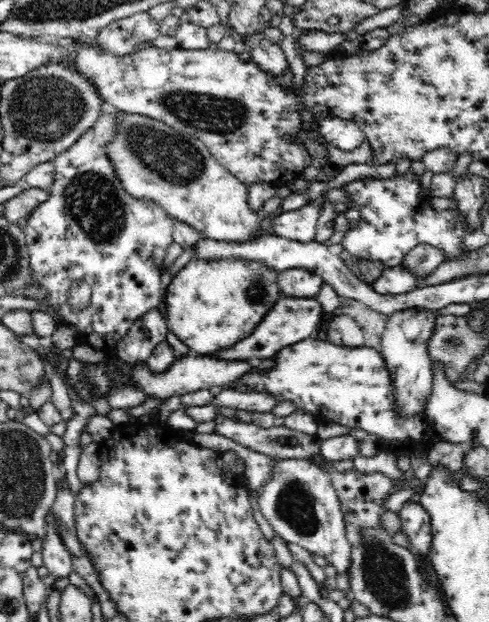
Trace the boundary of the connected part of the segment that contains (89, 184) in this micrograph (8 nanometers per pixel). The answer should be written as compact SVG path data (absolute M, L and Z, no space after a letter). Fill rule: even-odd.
M119 111L103 113L91 129L79 135L69 149L55 157L49 197L33 211L23 226L31 254L31 283L41 283L49 291L46 304L56 309L56 321L74 325L78 343L86 343L109 355L133 322L159 305L163 263L169 245L175 242L172 236L175 219L155 202L129 195L106 152L107 146L118 136L118 123L123 115L125 113ZM72 281L87 282L91 286L91 303L85 309L72 309L68 304Z

